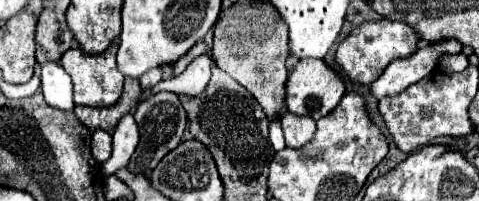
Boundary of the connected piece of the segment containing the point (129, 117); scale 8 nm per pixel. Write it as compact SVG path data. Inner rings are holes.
M133 113L124 115L112 133L112 156L102 164L106 174L114 174L118 168L128 166L128 158L134 154L140 141L140 132Z

